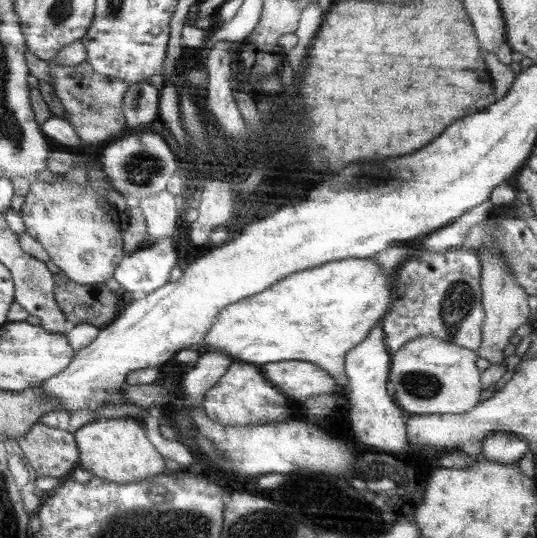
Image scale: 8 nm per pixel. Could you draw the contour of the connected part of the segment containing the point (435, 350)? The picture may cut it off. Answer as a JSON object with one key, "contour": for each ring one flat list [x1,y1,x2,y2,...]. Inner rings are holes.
{"contour":[[418,336,392,356,394,399,413,415,464,415,481,398,481,371,475,365,479,354,436,336]]}

